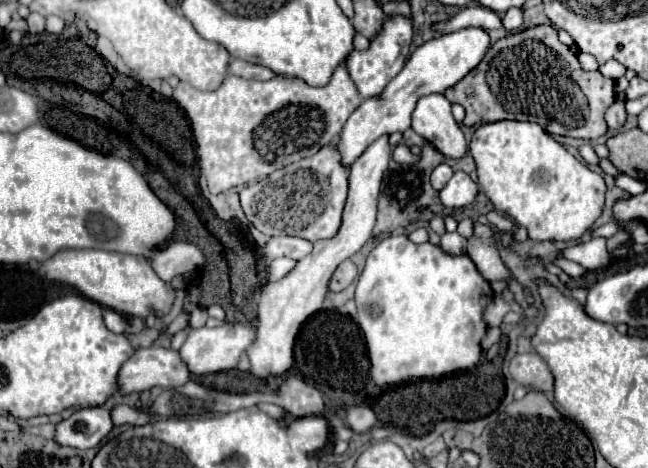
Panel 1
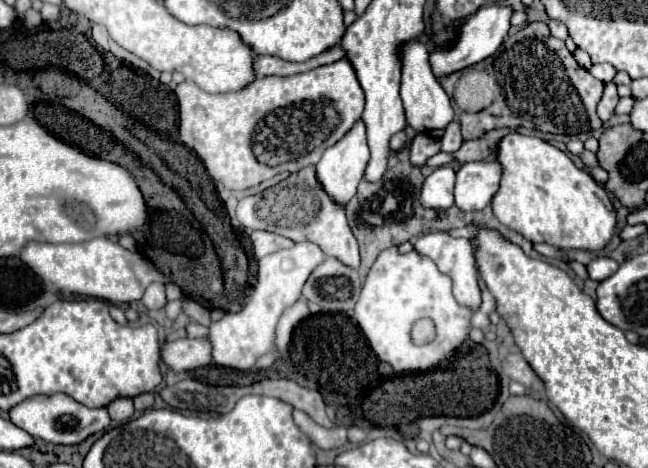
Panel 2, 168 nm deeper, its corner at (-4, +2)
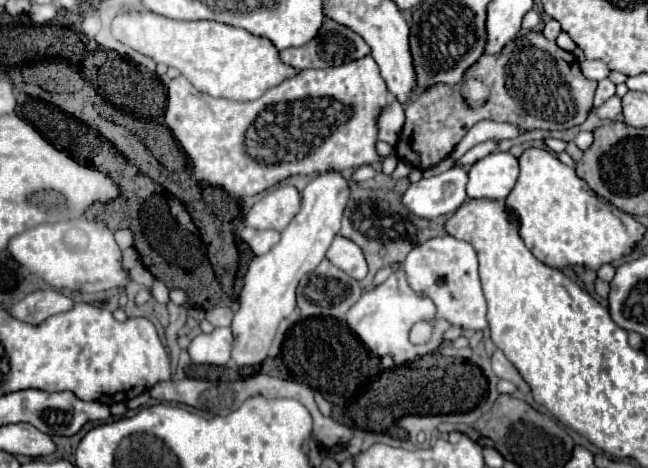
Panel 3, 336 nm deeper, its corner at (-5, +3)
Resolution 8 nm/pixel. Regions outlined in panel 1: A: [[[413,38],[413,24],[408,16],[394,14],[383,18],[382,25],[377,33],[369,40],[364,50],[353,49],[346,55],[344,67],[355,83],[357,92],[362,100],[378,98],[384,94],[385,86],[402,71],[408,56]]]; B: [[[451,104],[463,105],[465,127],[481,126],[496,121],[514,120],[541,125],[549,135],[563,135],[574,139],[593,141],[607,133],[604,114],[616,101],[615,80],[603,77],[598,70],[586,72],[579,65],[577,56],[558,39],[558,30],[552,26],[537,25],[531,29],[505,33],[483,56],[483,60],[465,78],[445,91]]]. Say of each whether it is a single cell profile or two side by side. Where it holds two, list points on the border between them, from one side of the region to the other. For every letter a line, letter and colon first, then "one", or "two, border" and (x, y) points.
A: one
B: one

